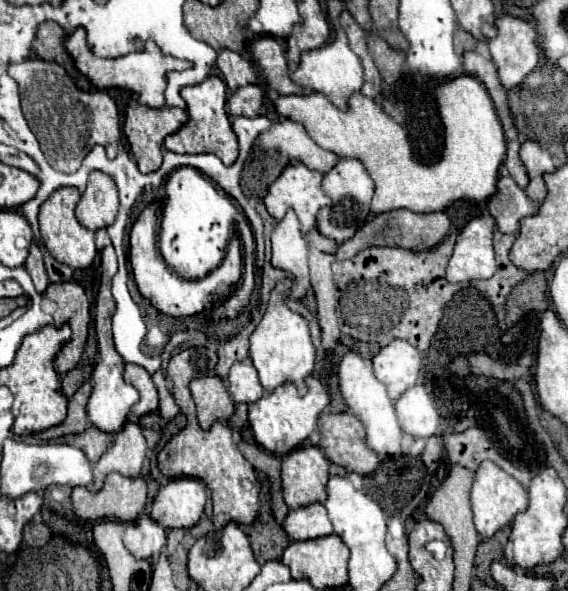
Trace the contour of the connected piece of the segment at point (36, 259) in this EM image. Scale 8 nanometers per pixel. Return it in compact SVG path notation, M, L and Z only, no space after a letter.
M35 243L29 249L29 257L25 261L25 269L31 275L31 279L35 283L35 289L39 293L43 293L47 289L47 285L49 285L49 277L47 277L45 265L43 265L43 255L41 255L41 251L39 251L39 247Z

